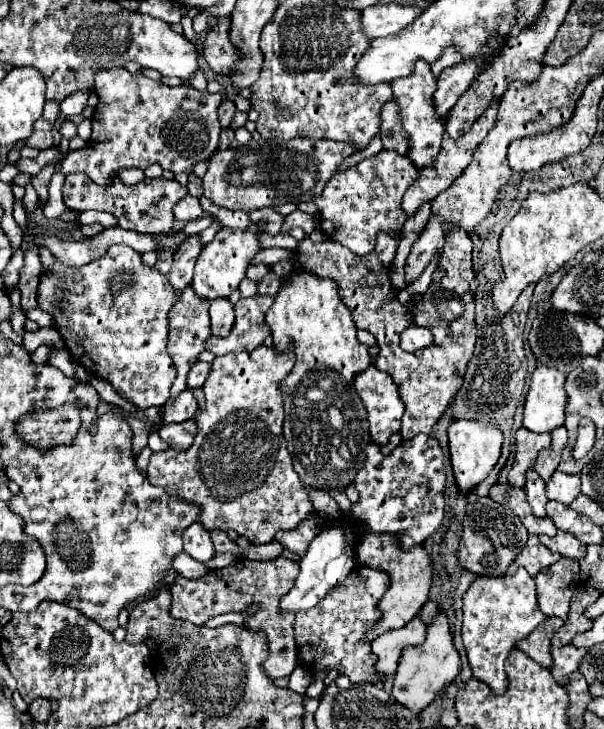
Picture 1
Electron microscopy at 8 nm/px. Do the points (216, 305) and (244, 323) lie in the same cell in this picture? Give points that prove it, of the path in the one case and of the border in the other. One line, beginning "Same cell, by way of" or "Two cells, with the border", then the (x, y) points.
Two cells, with the border (212, 337), (226, 338), (227, 336), (229, 336), (235, 321), (234, 305)

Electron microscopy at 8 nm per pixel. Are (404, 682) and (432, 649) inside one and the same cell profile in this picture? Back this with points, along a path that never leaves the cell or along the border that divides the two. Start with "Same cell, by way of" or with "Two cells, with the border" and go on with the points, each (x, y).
Same cell, by way of (404, 681)

